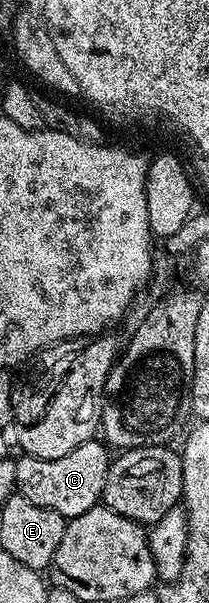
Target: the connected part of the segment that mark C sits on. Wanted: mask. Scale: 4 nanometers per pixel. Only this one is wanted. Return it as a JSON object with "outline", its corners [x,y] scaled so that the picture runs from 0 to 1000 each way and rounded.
{"outline":[[[445,728],[335,748],[335,755],[297,755],[297,761],[100,756],[77,765],[77,809],[182,841],[239,841],[239,847],[278,847],[316,861],[368,857],[483,836],[526,769],[517,751],[522,740],[493,730]]]}

